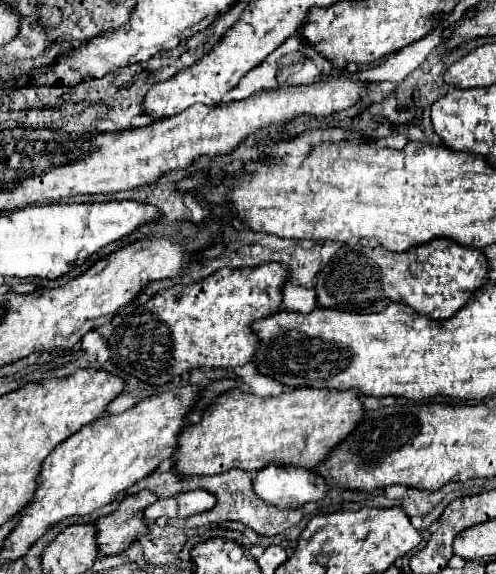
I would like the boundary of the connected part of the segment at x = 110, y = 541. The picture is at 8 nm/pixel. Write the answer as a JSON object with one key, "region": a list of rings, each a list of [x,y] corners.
{"region":[[[143,490],[135,496],[127,496],[119,510],[97,520],[97,540],[101,554],[121,554],[135,540],[145,536],[149,530],[145,528],[143,510],[153,504],[157,496],[149,490]]]}

